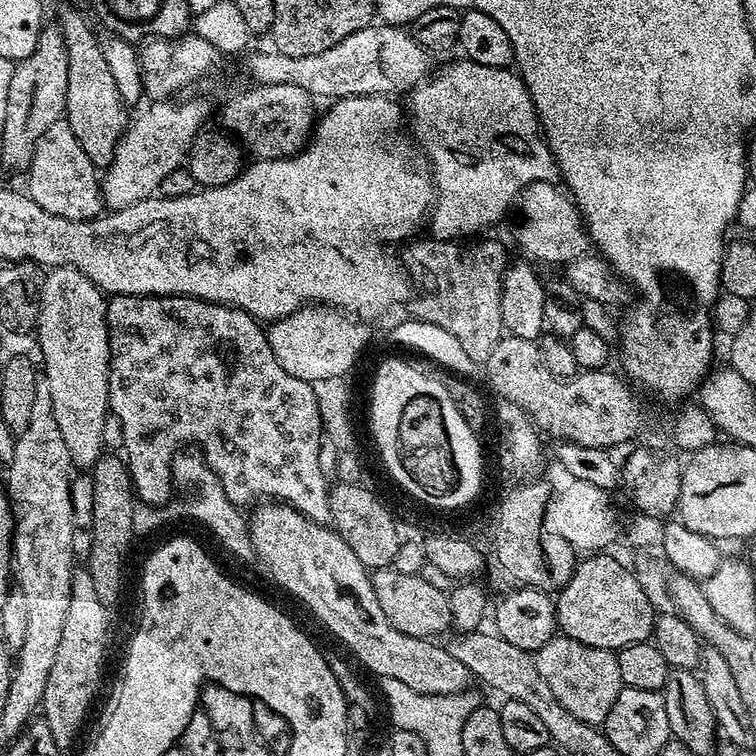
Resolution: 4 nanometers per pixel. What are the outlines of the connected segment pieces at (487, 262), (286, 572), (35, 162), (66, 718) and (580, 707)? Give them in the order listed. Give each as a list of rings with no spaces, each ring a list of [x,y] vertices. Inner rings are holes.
[[[421,238],[413,239],[409,241],[402,249],[402,254],[400,253],[400,261],[408,278],[411,280],[413,287],[418,288],[418,296],[415,296],[409,301],[408,307],[410,306],[409,315],[415,319],[430,322],[440,326],[440,328],[447,330],[450,334],[453,334],[456,339],[459,340],[460,344],[464,346],[464,350],[469,358],[472,358],[476,363],[483,364],[486,362],[492,348],[498,343],[500,338],[503,336],[504,323],[502,322],[502,286],[504,285],[504,276],[507,272],[510,259],[508,260],[508,254],[505,248],[496,240],[484,240],[488,238],[482,238],[482,240],[437,240],[435,238],[427,238],[428,240],[420,240]]]
[[[260,502],[252,510],[248,533],[252,549],[256,551],[256,560],[264,563],[265,570],[272,575],[278,587],[285,588],[294,599],[301,600],[360,659],[362,667],[369,668],[377,678],[398,678],[398,682],[406,682],[406,686],[420,696],[445,696],[451,692],[463,692],[469,687],[470,673],[462,662],[458,662],[458,658],[449,654],[447,647],[439,648],[436,642],[423,636],[402,634],[402,630],[395,628],[390,618],[382,614],[369,569],[358,562],[354,550],[346,546],[335,528],[309,520],[297,508],[283,502]]]
[[[61,118],[58,122],[52,123],[40,136],[32,151],[24,179],[27,186],[26,194],[37,202],[42,210],[56,217],[70,218],[71,221],[92,220],[103,211],[104,203],[100,194],[97,167],[78,145],[67,119]]]
[[[87,570],[77,571],[72,578],[72,597],[70,610],[66,614],[66,626],[62,626],[62,642],[58,645],[58,654],[54,657],[54,666],[50,666],[50,678],[46,678],[46,690],[42,701],[42,718],[50,726],[50,734],[54,734],[54,742],[62,750],[76,740],[92,703],[96,700],[96,691],[100,688],[100,679],[104,676],[104,655],[108,652],[108,614],[109,607],[102,604],[98,593],[94,590],[94,581]]]
[[[560,634],[546,642],[546,646],[538,649],[534,655],[538,674],[546,678],[554,698],[558,698],[558,702],[562,702],[562,706],[566,706],[574,718],[582,718],[582,722],[593,726],[603,725],[604,719],[610,714],[610,706],[614,706],[614,698],[618,698],[620,689],[624,687],[616,652],[586,646]]]

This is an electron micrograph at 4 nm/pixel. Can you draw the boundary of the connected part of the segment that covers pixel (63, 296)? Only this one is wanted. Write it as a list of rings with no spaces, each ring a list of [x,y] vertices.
[[[54,268],[43,277],[40,285],[40,313],[36,319],[34,329],[35,335],[40,335],[40,356],[44,359],[42,364],[42,378],[50,386],[50,402],[54,406],[54,419],[58,421],[58,430],[62,430],[62,442],[66,442],[66,450],[70,450],[70,458],[73,465],[80,470],[91,469],[93,464],[102,453],[104,447],[104,427],[110,424],[110,409],[108,407],[108,367],[112,361],[112,351],[110,350],[110,338],[108,337],[108,300],[105,293],[100,291],[100,287],[86,278],[73,268]]]

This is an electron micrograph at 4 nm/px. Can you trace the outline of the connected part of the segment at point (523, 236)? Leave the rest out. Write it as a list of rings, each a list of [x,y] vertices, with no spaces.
[[[543,180],[534,182],[520,191],[519,197],[514,205],[514,216],[516,212],[516,244],[525,252],[527,259],[532,262],[541,260],[544,264],[559,264],[565,266],[572,260],[578,259],[589,251],[590,241],[588,229],[583,220],[580,219],[580,211],[575,204],[555,183]]]

